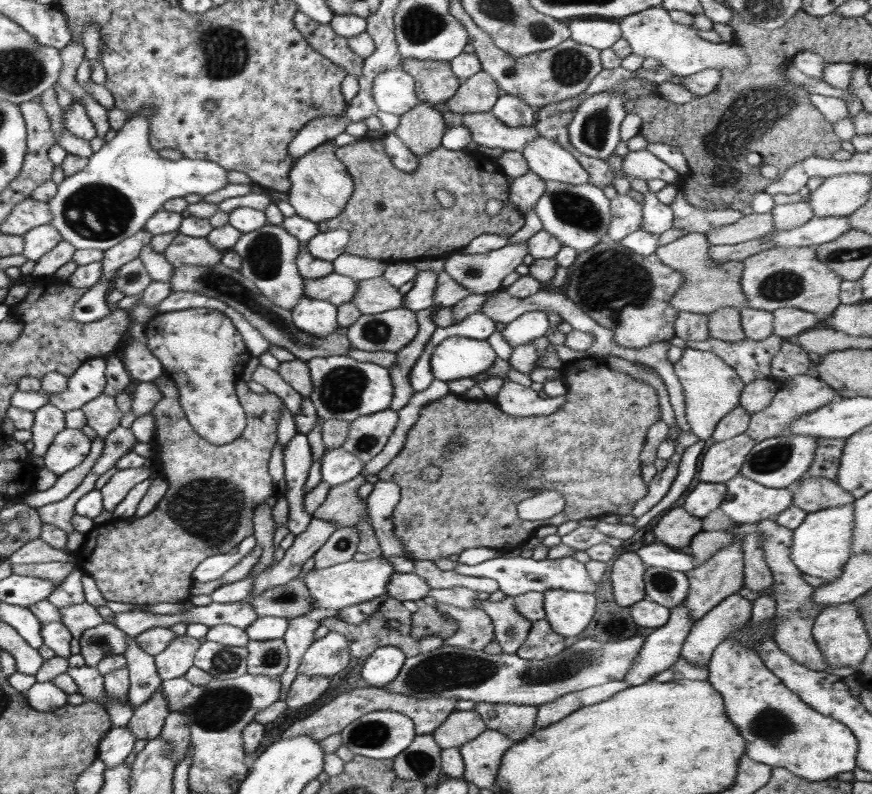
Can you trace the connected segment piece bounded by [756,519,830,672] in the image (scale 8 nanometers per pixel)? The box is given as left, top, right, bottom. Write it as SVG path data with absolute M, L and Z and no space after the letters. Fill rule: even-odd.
M766 519L757 523L756 532L761 536L764 560L770 567L773 576L771 595L776 599L775 616L778 617L776 632L773 636L775 644L796 664L814 672L828 671L830 666L826 663L826 659L812 635L814 621L821 612L820 608L812 606L812 600L810 600L815 588L804 580L803 573L794 566L790 558L793 530L781 526L776 523L776 520Z

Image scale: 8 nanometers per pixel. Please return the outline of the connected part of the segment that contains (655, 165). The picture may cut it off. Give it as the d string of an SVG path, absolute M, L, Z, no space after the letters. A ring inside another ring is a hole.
M648 150L628 152L622 169L624 169L622 173L625 174L628 181L632 181L632 178L642 178L644 181L654 178L674 184L676 178L680 178L678 173Z

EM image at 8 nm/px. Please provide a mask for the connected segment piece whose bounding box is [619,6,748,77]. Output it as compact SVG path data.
M653 6L636 14L629 14L620 19L619 23L622 36L628 41L634 54L656 59L674 75L690 76L706 68L730 68L732 72L740 72L748 64L748 57L741 46L734 42L712 43L702 39L690 27L674 22L662 6Z

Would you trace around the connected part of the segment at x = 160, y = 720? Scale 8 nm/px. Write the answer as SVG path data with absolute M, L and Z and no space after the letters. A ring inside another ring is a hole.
M158 688L142 706L133 709L127 727L136 740L150 741L159 737L169 713L162 689Z

